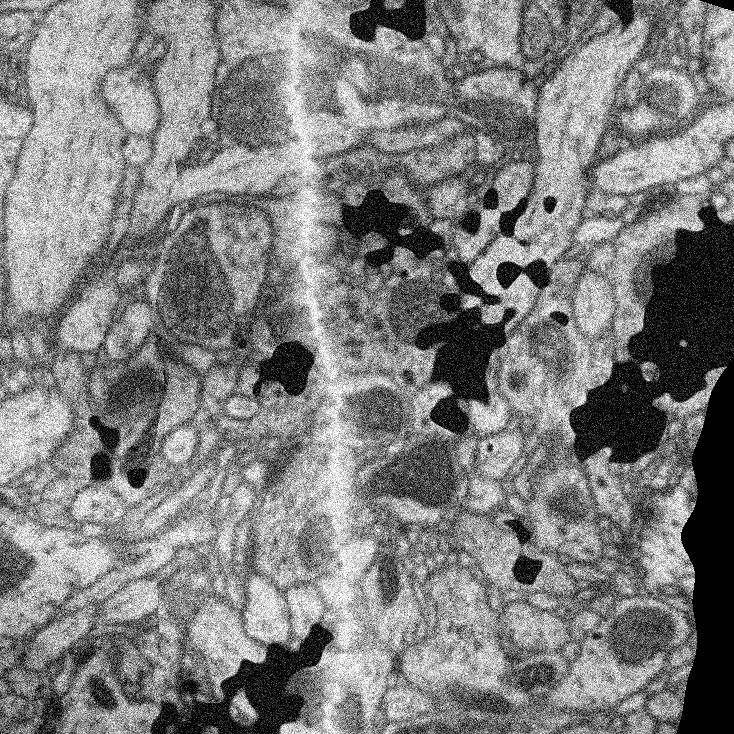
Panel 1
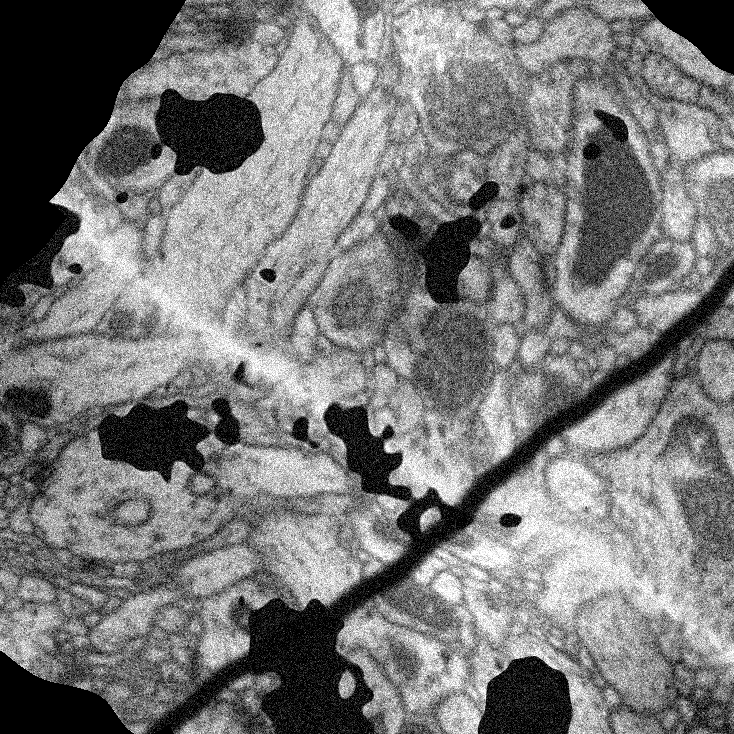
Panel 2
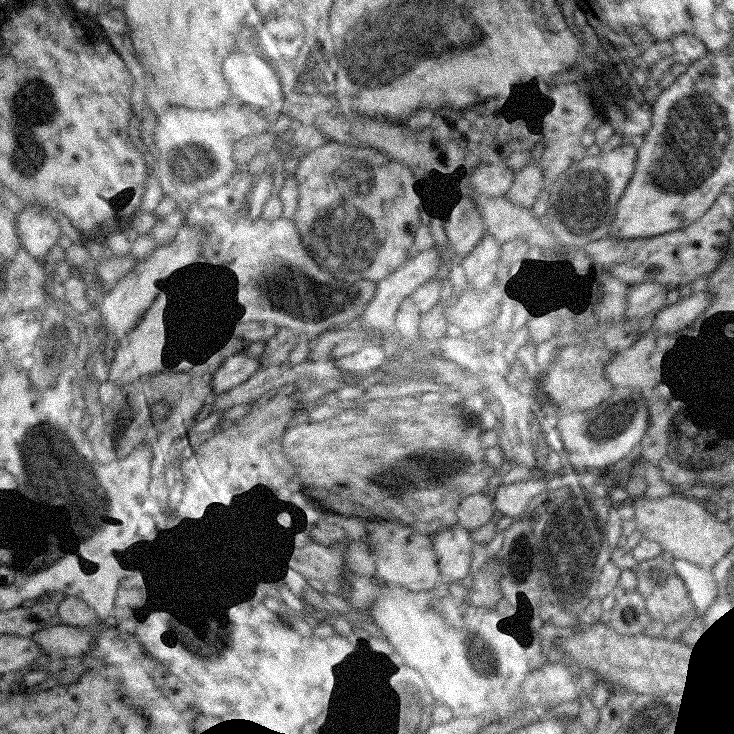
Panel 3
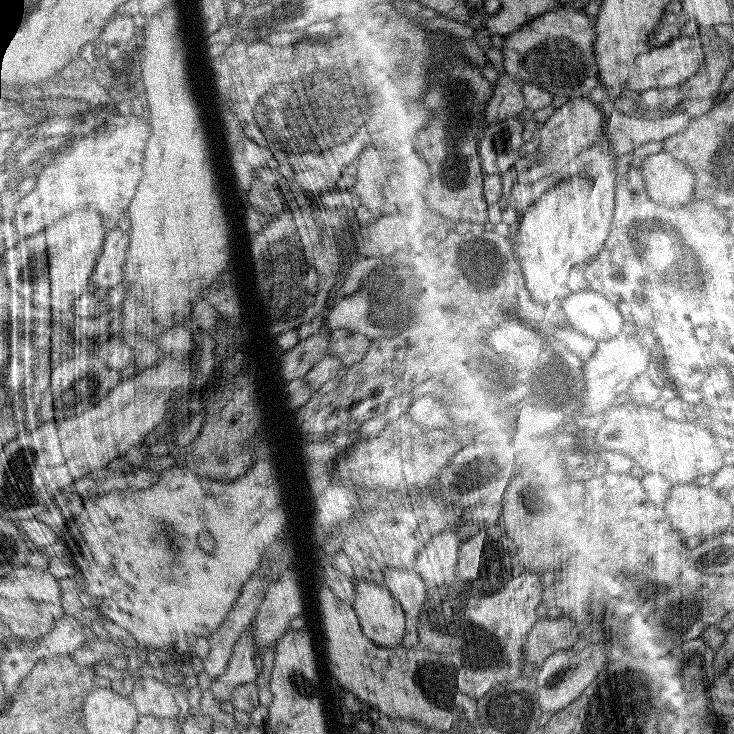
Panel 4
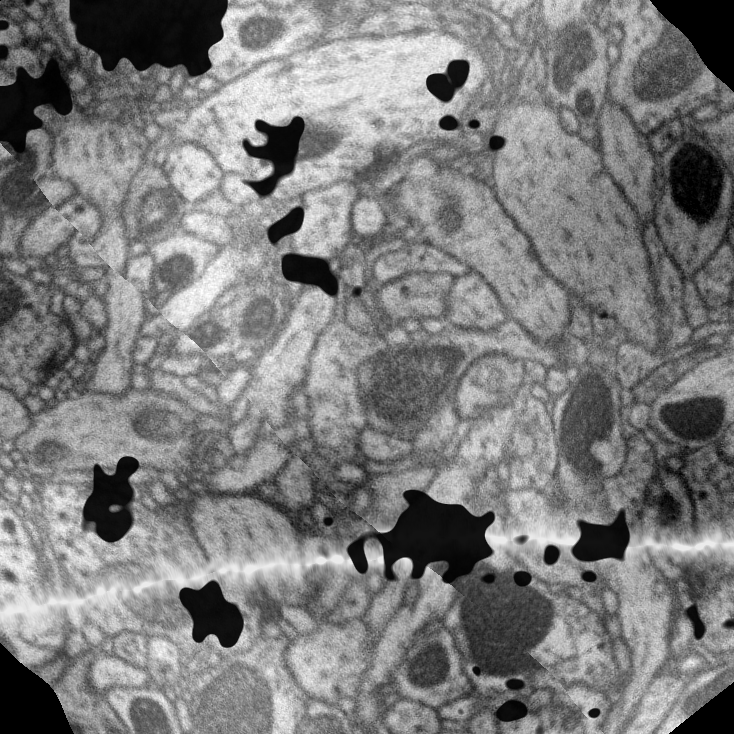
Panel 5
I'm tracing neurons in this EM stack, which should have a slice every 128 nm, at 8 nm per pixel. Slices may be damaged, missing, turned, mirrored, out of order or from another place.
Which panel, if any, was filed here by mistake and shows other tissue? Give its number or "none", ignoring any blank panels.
none

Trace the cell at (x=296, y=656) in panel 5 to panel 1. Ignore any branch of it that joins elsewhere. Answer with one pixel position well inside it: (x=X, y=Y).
(x=594, y=303)

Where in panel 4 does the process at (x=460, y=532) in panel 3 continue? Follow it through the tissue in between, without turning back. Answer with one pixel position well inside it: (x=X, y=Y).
(x=411, y=591)

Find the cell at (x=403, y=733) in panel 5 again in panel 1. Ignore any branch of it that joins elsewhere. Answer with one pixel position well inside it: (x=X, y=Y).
(x=513, y=185)

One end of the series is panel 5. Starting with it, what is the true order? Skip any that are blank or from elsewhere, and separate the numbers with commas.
5, 2, 4, 1, 3

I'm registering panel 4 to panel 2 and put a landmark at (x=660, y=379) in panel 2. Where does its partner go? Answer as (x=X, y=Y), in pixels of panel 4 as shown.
(x=601, y=203)

